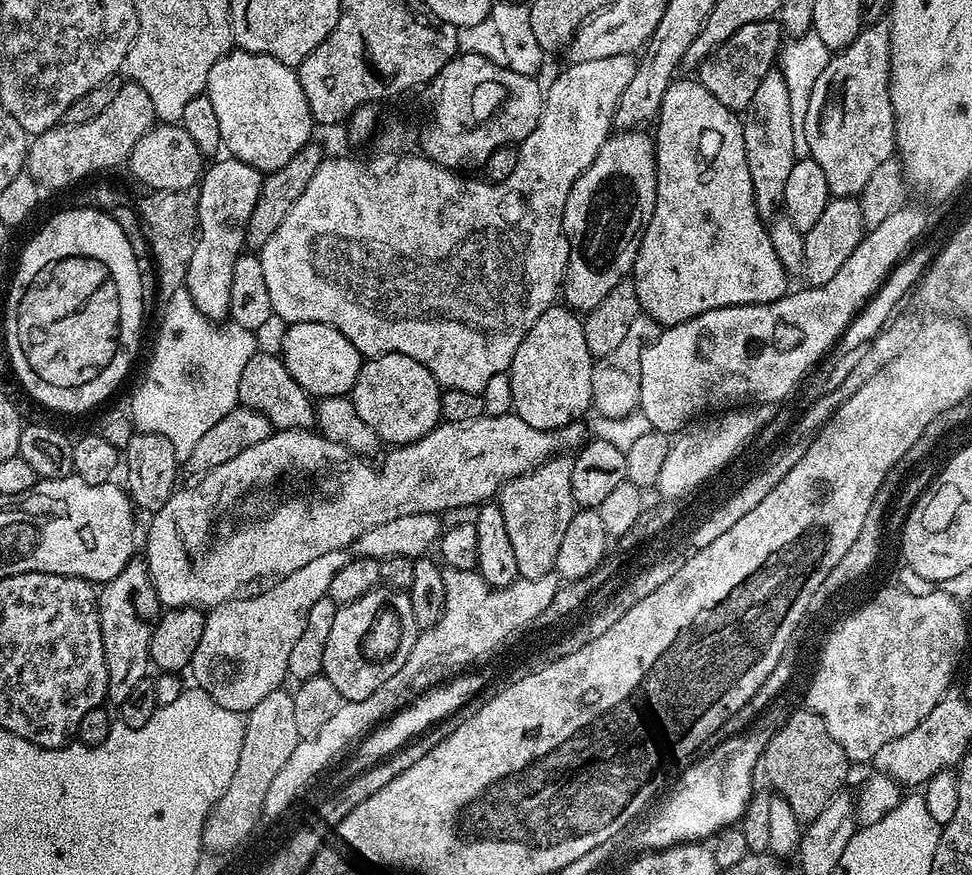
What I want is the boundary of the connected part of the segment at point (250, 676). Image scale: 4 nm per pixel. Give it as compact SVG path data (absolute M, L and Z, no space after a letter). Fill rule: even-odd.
M347 551L322 554L322 558L306 562L302 570L269 583L269 588L257 596L227 600L211 609L205 615L202 642L198 642L190 665L195 687L210 694L218 706L245 714L266 694L277 691L288 676L290 650L294 650L294 642L298 642L306 626L306 614L310 614L318 598L327 596L334 574L349 558Z

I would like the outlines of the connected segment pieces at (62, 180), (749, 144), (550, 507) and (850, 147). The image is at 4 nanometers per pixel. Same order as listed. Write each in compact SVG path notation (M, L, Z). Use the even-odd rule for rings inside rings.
M131 82L121 83L118 94L114 94L114 102L110 102L98 118L90 118L90 122L81 124L61 122L50 130L35 133L28 146L27 175L33 176L44 190L79 185L92 178L87 176L95 172L104 172L119 164L121 167L134 150L138 138L142 138L142 134L149 132L156 123L156 111L146 90Z
M773 70L762 78L754 98L742 109L746 162L750 166L750 182L756 209L761 218L771 218L781 211L786 190L786 178L798 159L798 129L794 126L790 90L786 86L784 73Z
M557 454L500 487L498 503L502 516L506 518L506 534L510 534L510 542L514 545L516 566L521 579L544 577L555 569L558 546L562 546L566 526L570 526L570 518L574 518L578 511L574 490L570 490L571 473L572 456Z
M881 22L861 27L858 38L842 51L829 55L826 70L818 74L806 118L802 140L808 143L807 155L826 174L826 186L836 198L859 197L873 171L896 152L896 119L890 102L892 47L889 25Z

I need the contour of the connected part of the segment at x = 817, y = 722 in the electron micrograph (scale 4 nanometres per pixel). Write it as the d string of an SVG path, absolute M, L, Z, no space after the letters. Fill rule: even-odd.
M801 710L792 717L789 715L773 732L764 748L762 767L770 778L773 793L786 798L796 817L807 822L818 818L836 793L845 787L850 761L842 746L830 738L826 722L818 714Z

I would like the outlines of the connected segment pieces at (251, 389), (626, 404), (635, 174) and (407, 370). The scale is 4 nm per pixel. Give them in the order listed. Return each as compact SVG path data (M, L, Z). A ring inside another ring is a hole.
M257 350L243 367L238 383L238 400L243 407L256 410L258 414L265 416L276 430L286 428L308 430L316 422L313 397L301 390L298 382L294 382L290 370L286 370L279 355L271 356L263 350Z
M641 314L634 318L626 338L610 354L599 357L592 366L592 408L612 420L634 413L640 406L642 386L642 354L658 339L662 325L654 318Z
M620 130L609 135L598 150L598 158L574 182L564 211L564 237L568 243L568 259L562 277L562 300L567 307L587 314L631 273L644 228L656 208L656 141L644 130Z
M386 354L365 359L354 382L350 399L358 418L378 434L388 446L412 444L422 439L441 423L440 398L442 389L430 370L406 354Z

